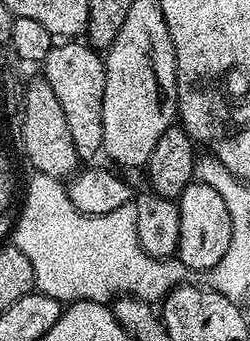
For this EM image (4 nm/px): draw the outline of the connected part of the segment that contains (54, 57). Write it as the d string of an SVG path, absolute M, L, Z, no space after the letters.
M66 39L55 44L41 62L41 76L52 87L60 108L64 110L72 143L76 143L79 158L99 156L104 139L104 83L106 82L106 62L99 50L78 39Z

